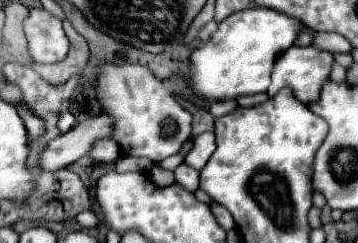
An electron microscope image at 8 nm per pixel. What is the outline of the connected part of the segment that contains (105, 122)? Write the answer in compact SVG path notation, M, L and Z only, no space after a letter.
M97 115L89 117L77 125L73 125L67 133L55 137L53 141L47 143L47 147L39 153L37 165L43 171L57 171L63 169L65 165L81 159L83 155L89 153L91 143L95 139L107 137L111 133L111 117L107 115Z

